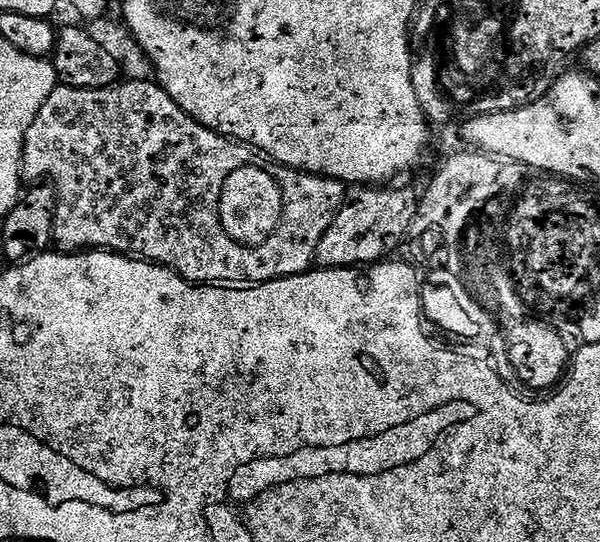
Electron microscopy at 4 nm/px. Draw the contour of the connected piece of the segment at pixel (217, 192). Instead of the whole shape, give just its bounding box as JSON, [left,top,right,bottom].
[22,81,346,284]

